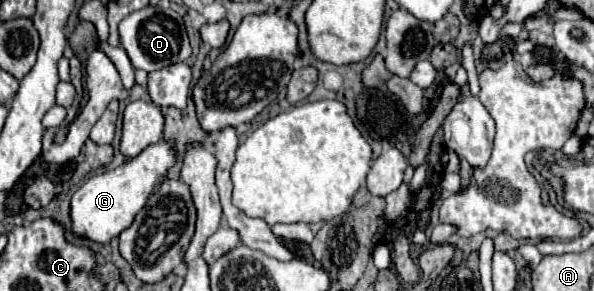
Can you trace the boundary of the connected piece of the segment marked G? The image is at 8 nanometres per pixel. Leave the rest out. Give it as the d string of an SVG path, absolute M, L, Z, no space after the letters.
M158 141L148 145L138 157L122 163L120 167L90 177L74 195L72 195L72 221L74 233L88 237L98 243L108 243L118 237L126 227L132 225L136 213L152 197L158 183L166 179L168 169L176 163L176 151L172 141Z

